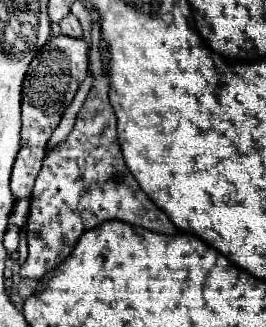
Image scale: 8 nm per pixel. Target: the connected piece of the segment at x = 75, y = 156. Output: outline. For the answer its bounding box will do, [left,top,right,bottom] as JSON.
[19,41,179,279]

